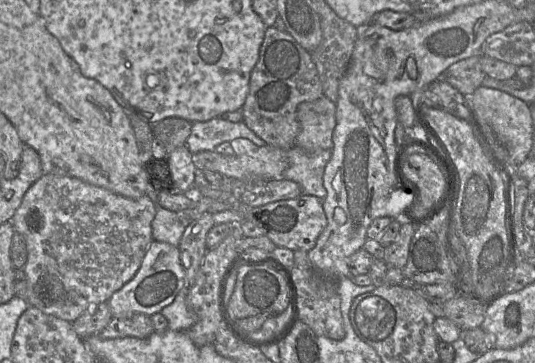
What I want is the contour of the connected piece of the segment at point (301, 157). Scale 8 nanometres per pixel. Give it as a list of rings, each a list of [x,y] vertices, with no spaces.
[[[294,146],[287,150],[288,168],[284,178],[298,183],[302,194],[312,195],[324,200],[327,191],[323,184],[326,165],[332,156],[332,150],[319,153],[308,153],[304,149]]]

